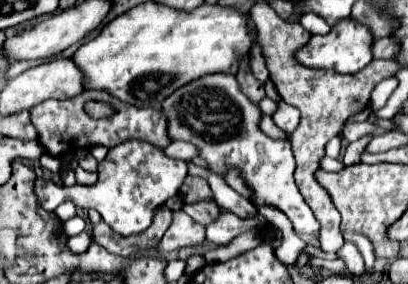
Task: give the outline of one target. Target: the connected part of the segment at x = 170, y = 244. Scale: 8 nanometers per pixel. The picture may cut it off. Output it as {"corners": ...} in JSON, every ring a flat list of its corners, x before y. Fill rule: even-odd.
{"corners":[[174,211,174,221,160,239,160,243,156,245,156,251,176,251,182,247,202,243,204,243,204,227,194,219,190,219,184,211]]}

